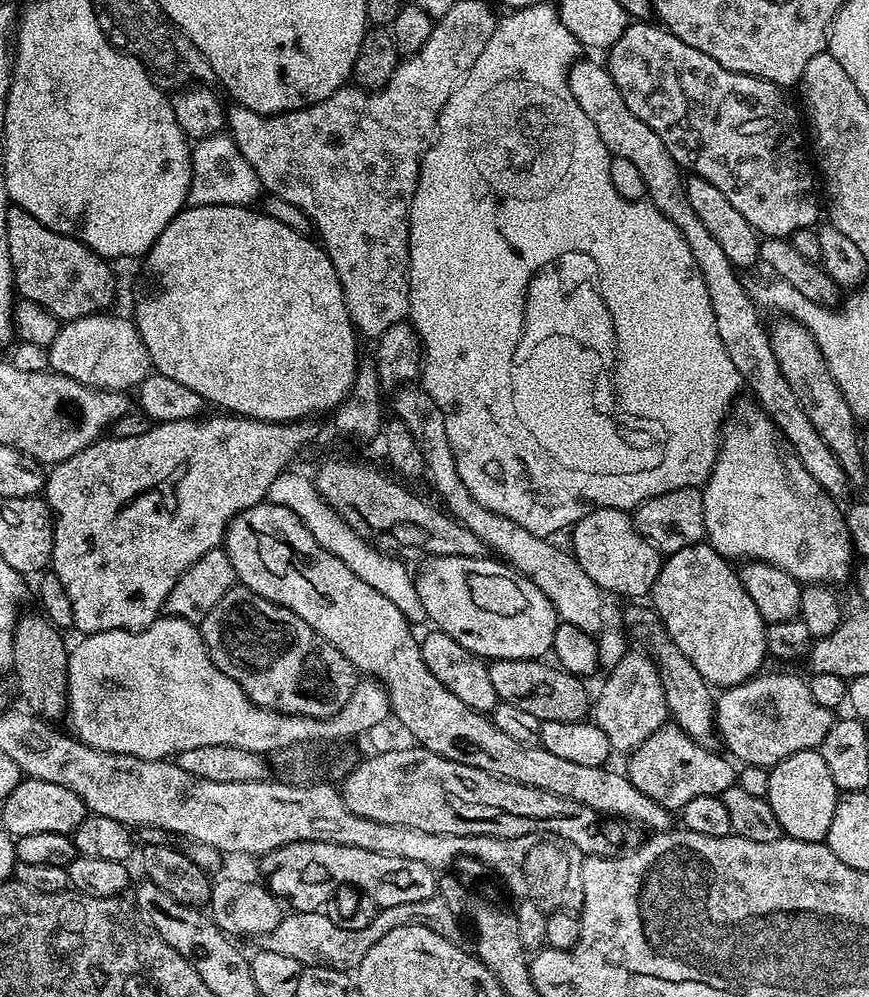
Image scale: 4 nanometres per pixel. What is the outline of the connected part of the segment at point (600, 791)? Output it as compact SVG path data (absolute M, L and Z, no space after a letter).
M267 502L258 506L250 506L250 510L242 510L228 524L224 532L222 547L234 566L237 581L243 587L249 588L254 594L298 614L306 626L310 626L330 646L342 650L342 654L353 666L357 673L367 674L384 685L388 691L388 707L391 715L413 736L419 747L430 750L442 758L450 758L454 762L462 762L462 766L474 766L491 776L497 776L510 782L518 782L522 786L534 786L538 790L546 790L550 794L558 794L562 798L570 798L574 802L582 802L590 806L590 810L599 812L605 818L619 818L630 820L637 826L643 826L653 833L665 831L669 827L669 809L663 808L654 798L646 798L642 790L638 790L628 781L623 771L615 772L612 766L599 768L598 766L581 766L569 762L567 758L557 758L550 754L550 750L540 747L539 744L523 744L514 738L509 738L505 732L498 730L494 722L485 713L475 712L466 702L454 698L434 674L426 666L420 653L420 640L418 636L408 629L409 617L390 598L378 594L374 586L369 586L342 562L330 550L318 546L314 542L314 534L306 530L302 518L294 514L294 510L286 510L286 506L269 504Z

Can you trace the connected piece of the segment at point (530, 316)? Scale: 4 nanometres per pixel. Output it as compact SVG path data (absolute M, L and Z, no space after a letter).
M548 2L512 10L507 15L509 16L505 20L503 17L497 23L494 34L490 34L486 50L478 54L478 62L474 62L468 77L450 94L446 106L442 106L434 139L420 164L418 186L414 190L414 198L408 211L408 311L411 313L410 323L422 341L422 386L428 391L430 398L434 398L438 410L442 410L446 418L446 438L450 440L450 450L454 452L454 462L462 482L466 484L466 490L470 490L470 494L479 504L486 506L486 510L502 518L510 518L510 522L522 526L522 530L530 530L530 534L548 538L553 535L551 532L556 532L559 528L571 529L572 525L586 518L586 514L596 508L635 510L642 501L658 494L683 488L700 488L712 473L716 452L720 448L719 434L734 401L741 395L739 392L740 388L742 392L742 381L738 370L734 370L734 362L730 362L730 354L726 354L726 346L722 346L722 338L718 338L718 330L714 326L714 310L710 306L710 294L706 294L702 270L694 260L694 254L690 252L682 230L678 230L678 226L674 226L674 222L670 222L670 218L666 218L666 214L662 214L662 210L658 210L658 206L654 206L651 200L645 198L627 201L614 190L614 184L610 180L610 162L613 155L602 142L602 134L594 130L594 122L590 122L586 114L579 112L578 102L574 94L570 94L568 85L568 70L573 65L570 58L581 55L582 45L574 38L574 34L570 34L570 30L566 30L566 26L562 26L559 11L553 5L551 8Z

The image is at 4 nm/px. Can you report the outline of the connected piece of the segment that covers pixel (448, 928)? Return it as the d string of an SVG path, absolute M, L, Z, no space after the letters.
M437 894L426 898L426 902L406 902L403 906L390 906L379 909L366 926L361 928L343 928L335 919L324 916L323 911L297 912L289 911L265 936L259 937L260 948L274 950L286 958L298 958L298 962L309 968L326 966L339 972L351 973L366 958L366 950L378 942L378 938L386 938L390 930L398 930L398 926L426 926L426 930L434 930L434 934L442 934L446 942L454 942L462 950L472 952L474 940L464 933L460 925L457 909L450 907L443 895Z

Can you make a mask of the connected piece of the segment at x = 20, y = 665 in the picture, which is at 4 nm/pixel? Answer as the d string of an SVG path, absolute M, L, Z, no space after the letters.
M42 614L19 621L14 630L14 654L11 675L16 675L16 688L24 699L23 707L41 720L56 722L68 710L68 653L61 629Z

